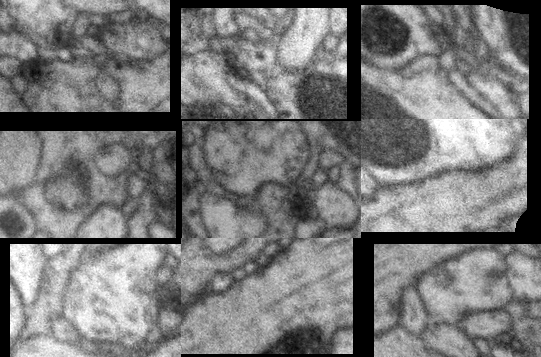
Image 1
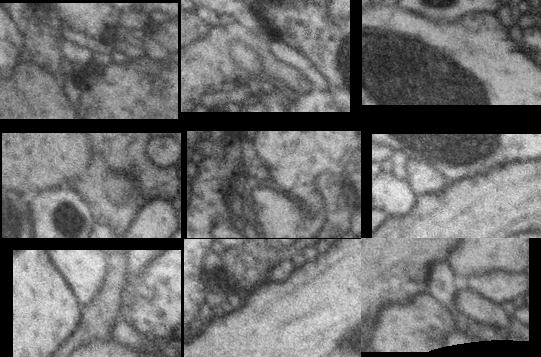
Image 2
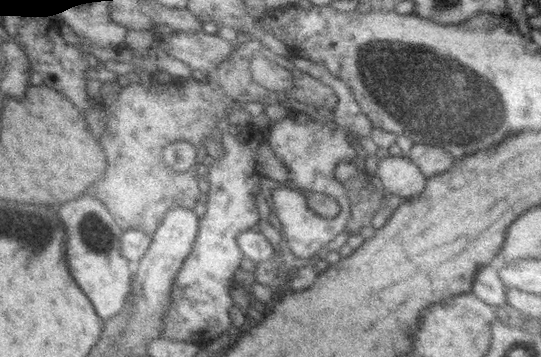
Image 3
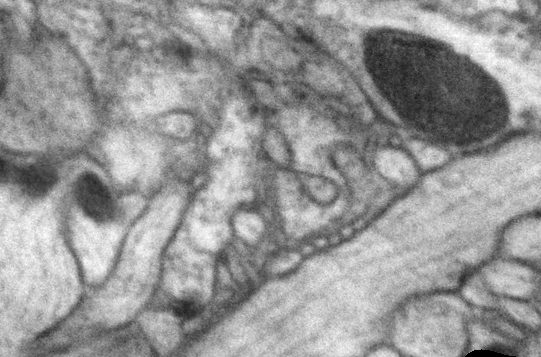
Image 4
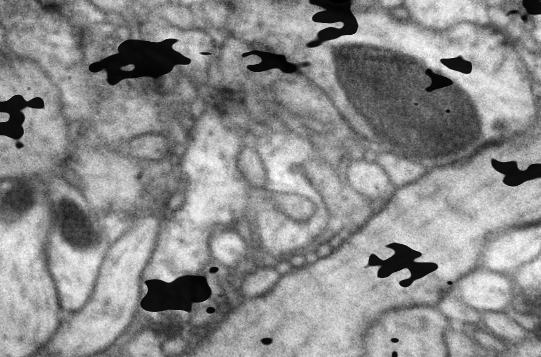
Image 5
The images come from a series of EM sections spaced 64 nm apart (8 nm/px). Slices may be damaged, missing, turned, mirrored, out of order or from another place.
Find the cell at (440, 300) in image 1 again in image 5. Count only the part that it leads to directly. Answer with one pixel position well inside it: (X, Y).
(504, 253)

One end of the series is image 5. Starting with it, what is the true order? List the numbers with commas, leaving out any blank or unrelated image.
5, 4, 3, 2, 1

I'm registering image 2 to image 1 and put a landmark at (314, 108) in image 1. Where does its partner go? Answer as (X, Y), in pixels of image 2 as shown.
(371, 66)

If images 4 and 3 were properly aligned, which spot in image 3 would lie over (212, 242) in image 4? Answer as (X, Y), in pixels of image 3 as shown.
(222, 268)

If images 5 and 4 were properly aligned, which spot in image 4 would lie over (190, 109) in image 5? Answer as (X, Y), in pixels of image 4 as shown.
(217, 88)

